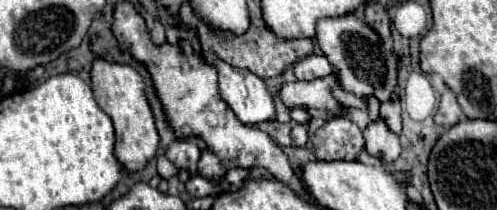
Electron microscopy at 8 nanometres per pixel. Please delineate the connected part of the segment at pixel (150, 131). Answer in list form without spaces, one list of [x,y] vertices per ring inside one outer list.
[[[94,60],[92,90],[94,90],[96,104],[112,118],[114,134],[116,134],[116,146],[114,146],[116,160],[122,164],[124,172],[128,174],[144,170],[148,160],[156,156],[158,132],[154,126],[150,104],[144,94],[144,82],[140,74],[134,68],[124,66],[124,64],[110,64],[104,60]]]

